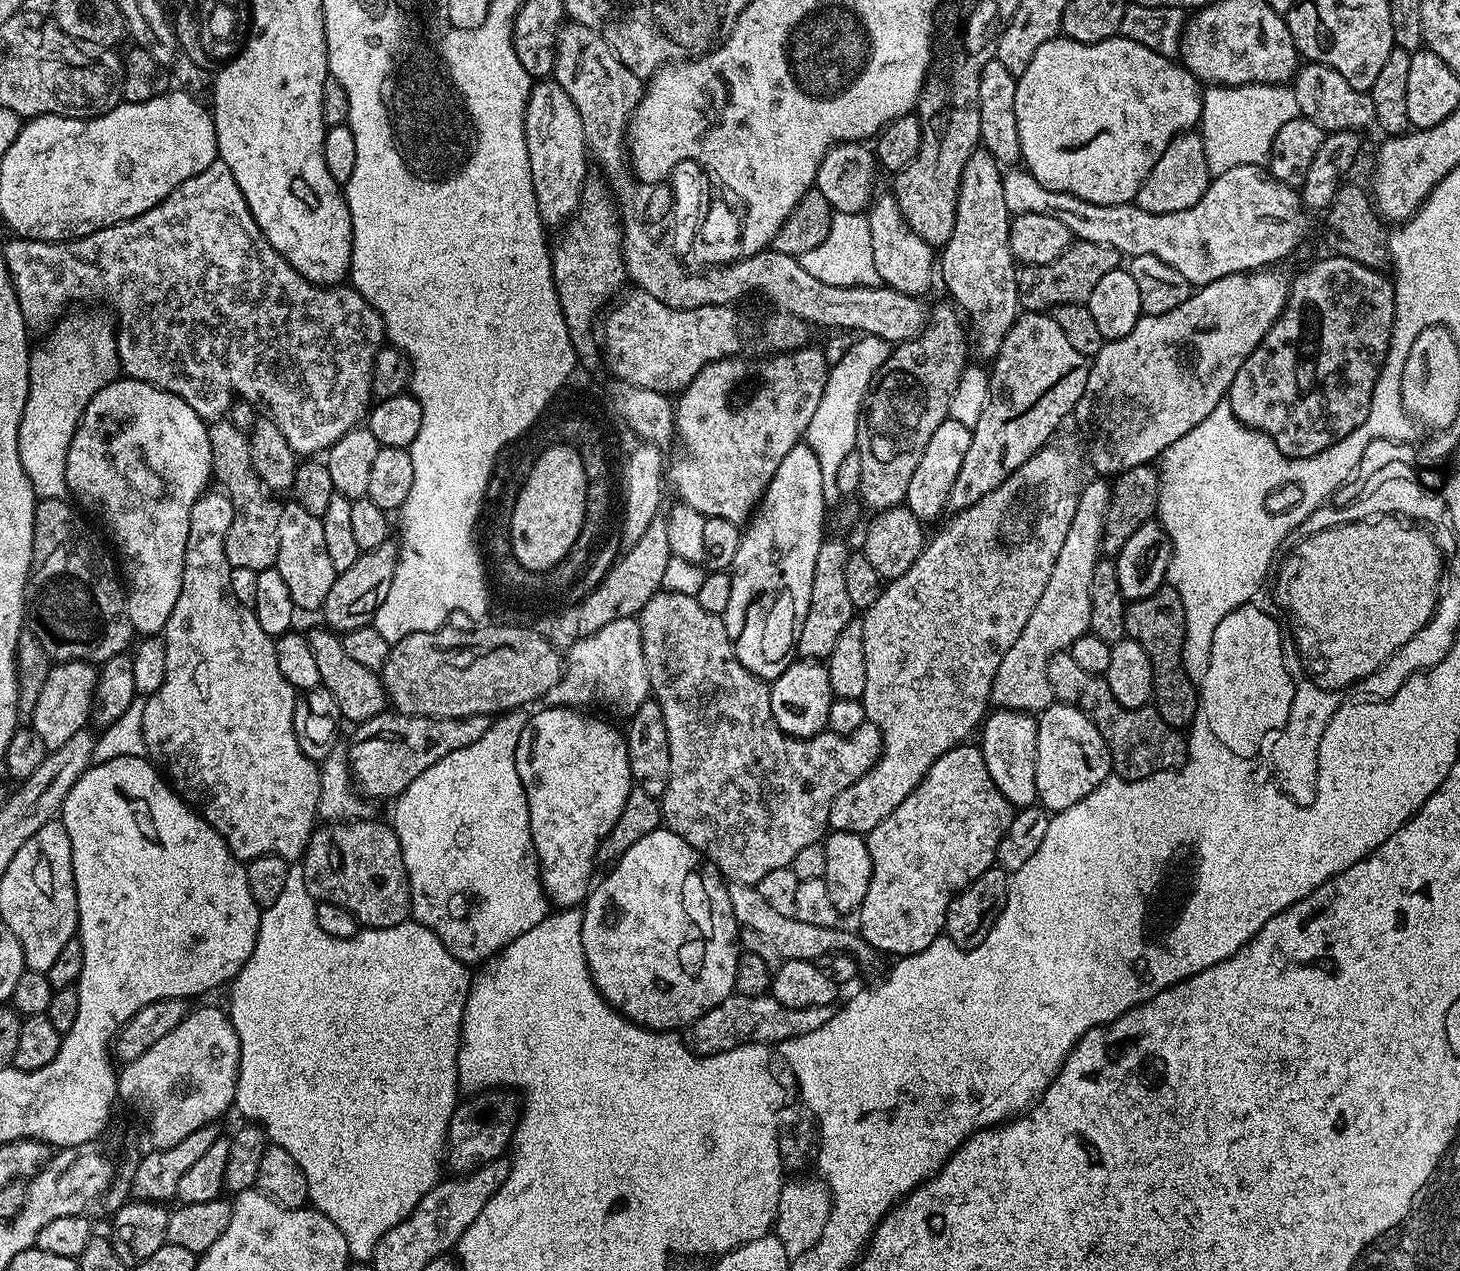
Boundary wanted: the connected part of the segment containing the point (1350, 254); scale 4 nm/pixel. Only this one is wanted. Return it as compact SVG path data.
M1345 182L1334 194L1332 205L1323 213L1324 240L1337 256L1345 256L1367 268L1384 270L1389 267L1388 232L1378 215L1369 193L1356 184Z

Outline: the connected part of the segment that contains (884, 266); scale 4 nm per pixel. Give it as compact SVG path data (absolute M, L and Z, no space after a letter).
M877 191L866 209L866 215L870 226L877 281L883 287L893 288L907 296L923 297L924 291L932 284L932 276L934 280L933 245L914 234L914 230L902 218L902 210L898 210L898 202L891 191Z

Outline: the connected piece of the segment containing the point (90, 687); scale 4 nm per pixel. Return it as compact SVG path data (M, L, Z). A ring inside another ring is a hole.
M62 660L53 663L38 703L34 705L31 728L46 742L49 752L56 751L78 731L87 729L92 715L92 699L96 689L97 665L84 660Z

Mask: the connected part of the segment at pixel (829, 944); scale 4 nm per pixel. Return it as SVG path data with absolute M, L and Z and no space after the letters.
M728 884L730 906L734 910L734 918L740 928L755 930L767 944L778 950L781 961L811 960L822 958L822 954L831 952L846 952L853 957L857 965L864 966L874 957L874 950L864 941L863 936L855 931L843 932L840 926L827 928L826 926L810 926L810 922L802 922L797 916L778 914L762 899L762 894L751 884Z

